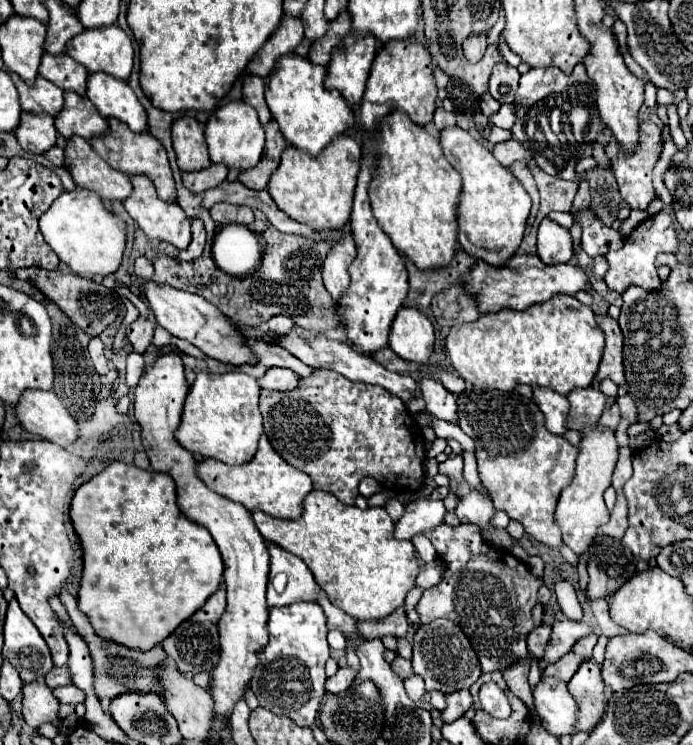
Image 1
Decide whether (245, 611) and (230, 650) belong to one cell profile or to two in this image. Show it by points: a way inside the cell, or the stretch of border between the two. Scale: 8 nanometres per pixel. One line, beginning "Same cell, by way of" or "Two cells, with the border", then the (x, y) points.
Same cell, by way of (237, 629)

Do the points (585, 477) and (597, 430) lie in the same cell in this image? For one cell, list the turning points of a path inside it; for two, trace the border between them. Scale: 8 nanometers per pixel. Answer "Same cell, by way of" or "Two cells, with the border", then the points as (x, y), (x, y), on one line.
Same cell, by way of (589, 467)

